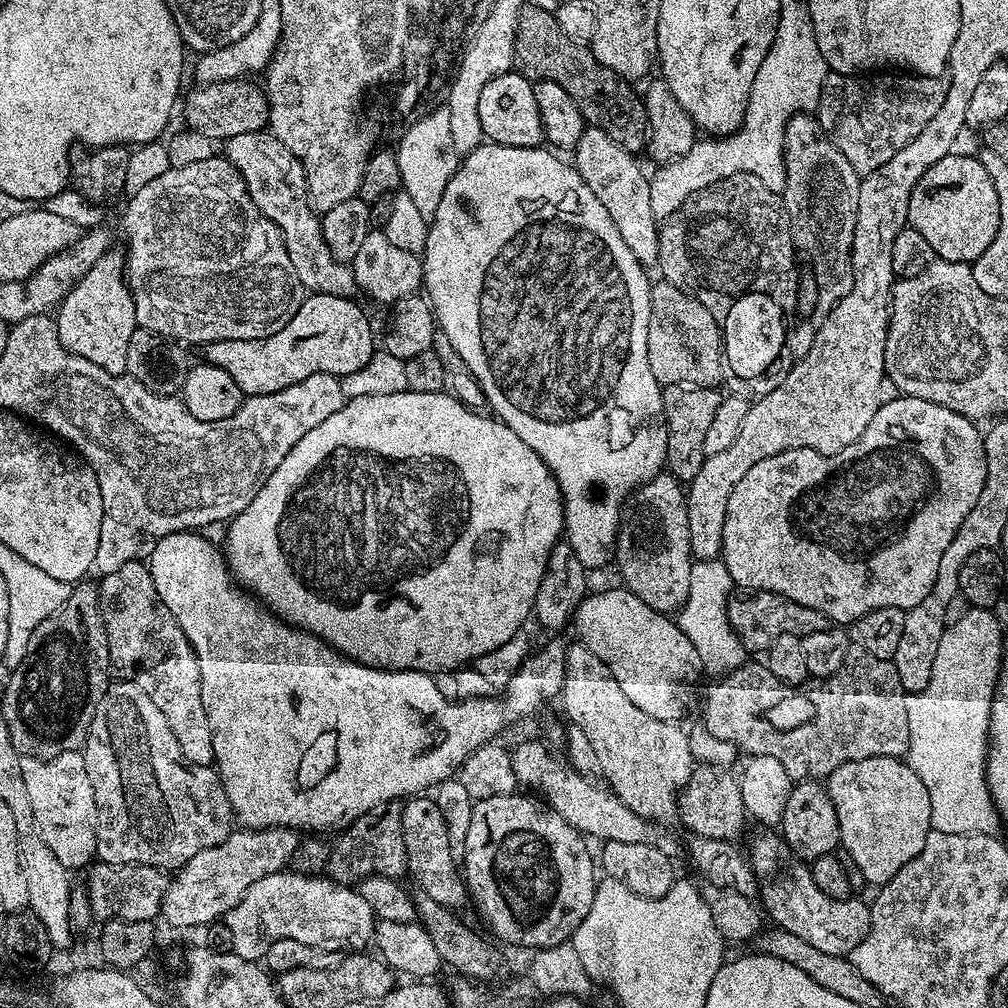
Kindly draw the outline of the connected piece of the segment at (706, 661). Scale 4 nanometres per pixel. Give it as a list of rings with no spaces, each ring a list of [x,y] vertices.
[[[720,559],[693,561],[690,572],[690,587],[686,602],[677,613],[676,621],[690,639],[700,656],[703,669],[712,676],[721,676],[740,668],[747,661],[748,652],[729,624],[728,602],[734,585]]]

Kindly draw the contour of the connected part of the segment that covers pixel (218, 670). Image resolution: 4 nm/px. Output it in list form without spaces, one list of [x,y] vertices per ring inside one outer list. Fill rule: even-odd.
[[[196,530],[166,534],[166,538],[162,538],[158,546],[154,546],[146,563],[154,578],[154,590],[158,590],[158,598],[162,598],[166,610],[174,614],[178,626],[182,626],[182,634],[186,634],[198,658],[198,674],[202,678],[202,710],[206,710],[206,722],[210,722],[210,738],[214,742],[214,767],[220,773],[220,781],[226,790],[226,798],[232,807],[235,823],[245,828],[295,828],[304,834],[328,834],[324,832],[330,831],[331,828],[343,830],[362,814],[374,810],[374,806],[382,806],[391,800],[403,801],[441,784],[443,780],[453,779],[460,764],[470,755],[473,748],[495,741],[499,737],[496,735],[503,728],[534,715],[546,698],[559,697],[564,688],[563,643],[548,644],[538,650],[536,648],[517,670],[512,683],[503,689],[501,696],[504,697],[501,700],[494,700],[495,698],[489,695],[451,701],[441,695],[429,673],[367,668],[364,664],[358,664],[335,652],[325,640],[311,636],[309,632],[303,632],[301,628],[296,628],[269,612],[232,579],[225,553],[221,549],[219,552],[204,534]]]

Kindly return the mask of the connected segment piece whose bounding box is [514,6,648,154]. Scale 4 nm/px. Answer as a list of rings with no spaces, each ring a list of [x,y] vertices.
[[[525,6],[520,11],[520,21],[516,31],[516,41],[514,42],[514,68],[515,71],[521,72],[526,79],[533,82],[538,80],[553,80],[570,94],[578,102],[578,110],[582,110],[585,121],[591,124],[591,127],[601,128],[618,146],[622,146],[627,152],[640,154],[645,151],[646,141],[648,139],[648,119],[644,109],[644,101],[635,92],[633,85],[614,74],[606,66],[602,66],[594,58],[591,47],[583,43],[571,40],[558,26],[555,11],[548,11],[533,6]]]

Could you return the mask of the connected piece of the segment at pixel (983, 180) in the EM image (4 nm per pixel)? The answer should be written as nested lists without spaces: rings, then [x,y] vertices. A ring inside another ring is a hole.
[[[953,154],[934,162],[910,194],[908,224],[936,251],[941,260],[971,264],[998,234],[998,194],[986,166],[975,155]]]

